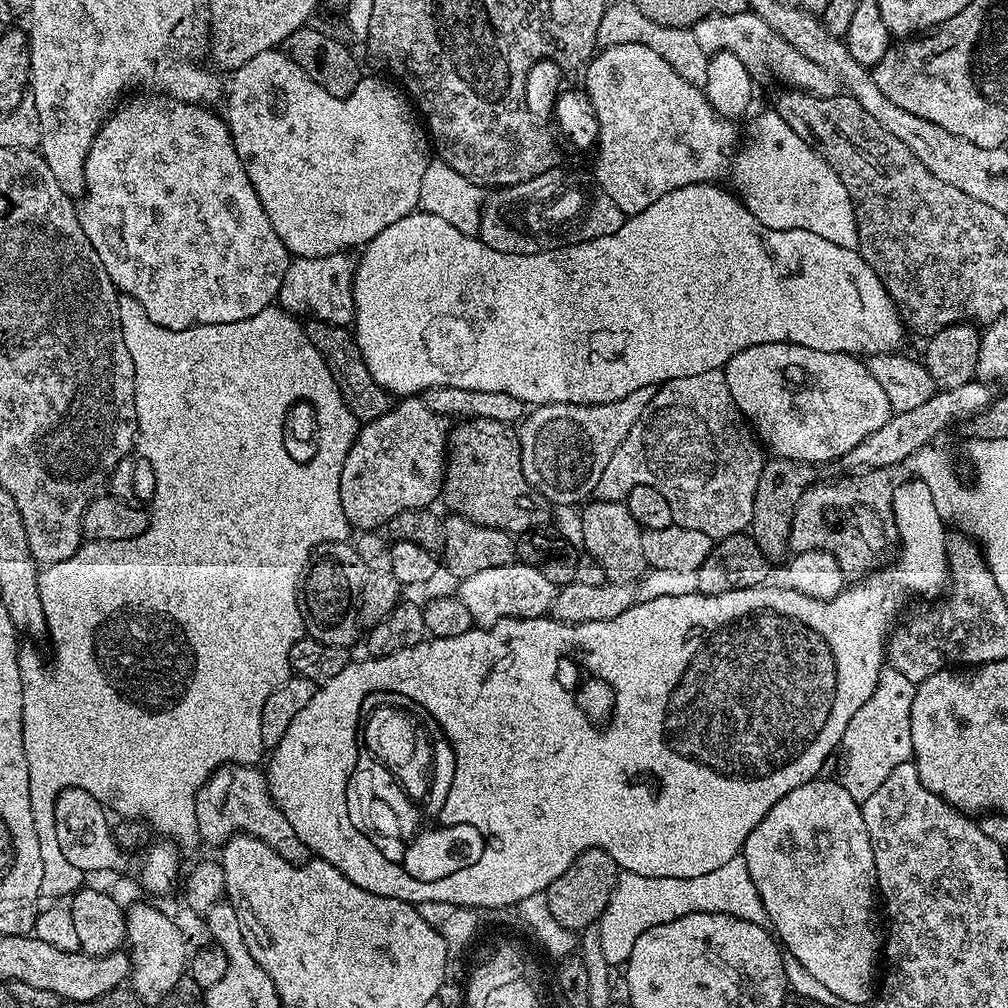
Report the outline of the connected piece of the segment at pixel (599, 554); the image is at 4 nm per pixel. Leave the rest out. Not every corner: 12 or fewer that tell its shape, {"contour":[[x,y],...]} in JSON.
{"contour":[[593,499],[583,551],[609,581],[646,571],[643,531],[627,503]]}

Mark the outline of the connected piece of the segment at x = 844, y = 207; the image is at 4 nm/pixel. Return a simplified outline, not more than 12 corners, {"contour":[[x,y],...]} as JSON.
{"contour":[[774,108],[732,171],[771,229],[857,249],[849,191]]}

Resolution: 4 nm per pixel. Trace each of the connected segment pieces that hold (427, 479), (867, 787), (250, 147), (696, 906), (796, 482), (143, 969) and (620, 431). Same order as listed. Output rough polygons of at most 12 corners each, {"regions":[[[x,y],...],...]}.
{"regions":[[[416,396],[357,431],[340,475],[349,525],[435,505],[449,417]],[[885,667],[841,740],[865,801],[913,759],[917,683]],[[280,50],[226,123],[293,257],[417,211],[430,137],[395,83],[349,96]],[[740,854],[698,878],[621,871],[598,921],[602,958],[695,912],[764,924]],[[772,458],[750,534],[769,562],[789,555],[792,519],[817,465]],[[162,910],[127,911],[130,986],[155,1006],[182,982],[188,949]],[[652,388],[542,404],[518,428],[526,482],[587,501]]]}

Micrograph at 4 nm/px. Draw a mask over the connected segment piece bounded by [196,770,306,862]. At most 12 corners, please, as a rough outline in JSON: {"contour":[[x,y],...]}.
{"contour":[[256,770],[196,795],[201,841],[243,834],[300,862],[304,843]]}

